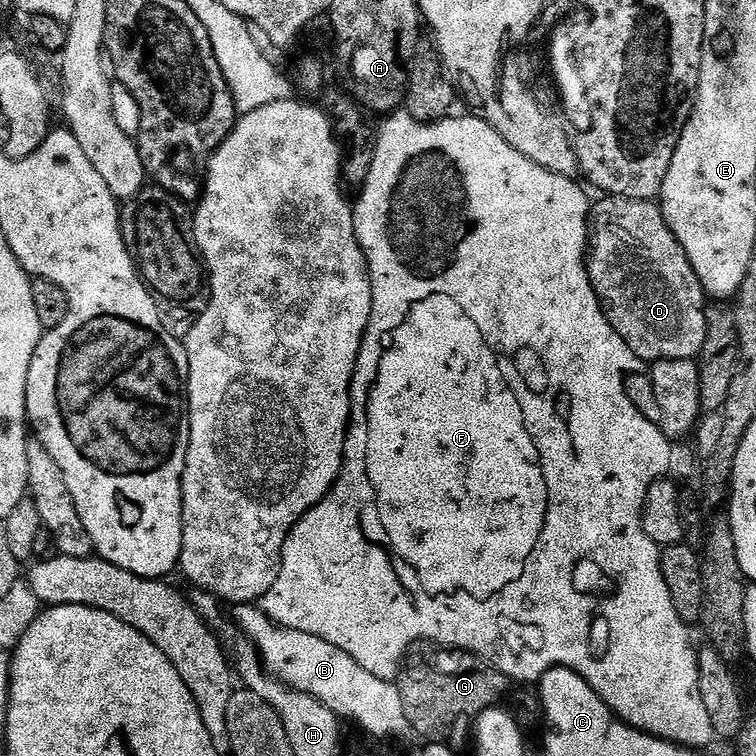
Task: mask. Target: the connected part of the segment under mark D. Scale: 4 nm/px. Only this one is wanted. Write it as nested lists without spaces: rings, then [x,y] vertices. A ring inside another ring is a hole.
[[[605,195],[591,205],[590,208],[590,251],[586,256],[588,265],[588,277],[594,286],[594,294],[600,303],[600,309],[606,314],[610,326],[618,330],[622,342],[630,346],[630,350],[639,360],[655,362],[657,360],[696,360],[700,355],[702,346],[706,342],[706,293],[702,282],[698,282],[698,274],[694,274],[694,266],[690,266],[690,258],[686,258],[686,250],[674,238],[670,226],[664,217],[664,211],[660,209],[659,203],[650,200],[635,200],[634,198],[622,198],[621,196]]]

